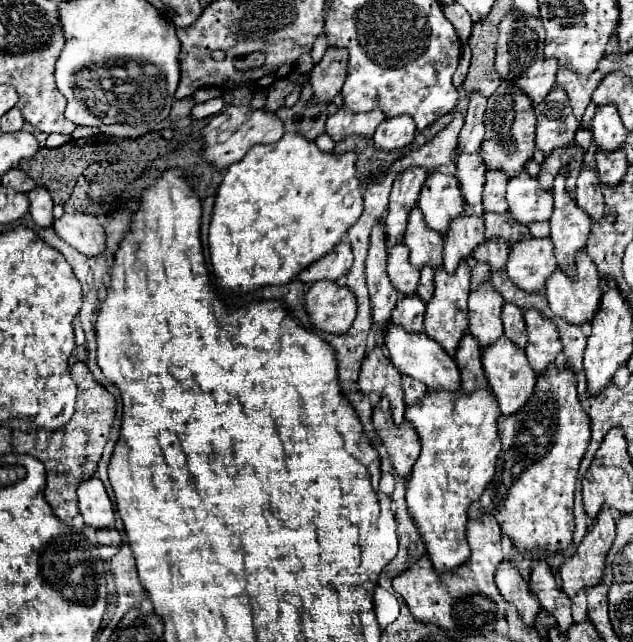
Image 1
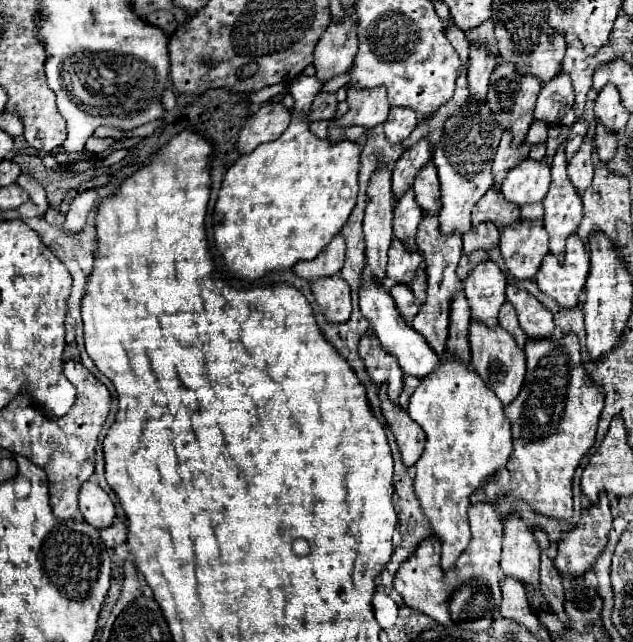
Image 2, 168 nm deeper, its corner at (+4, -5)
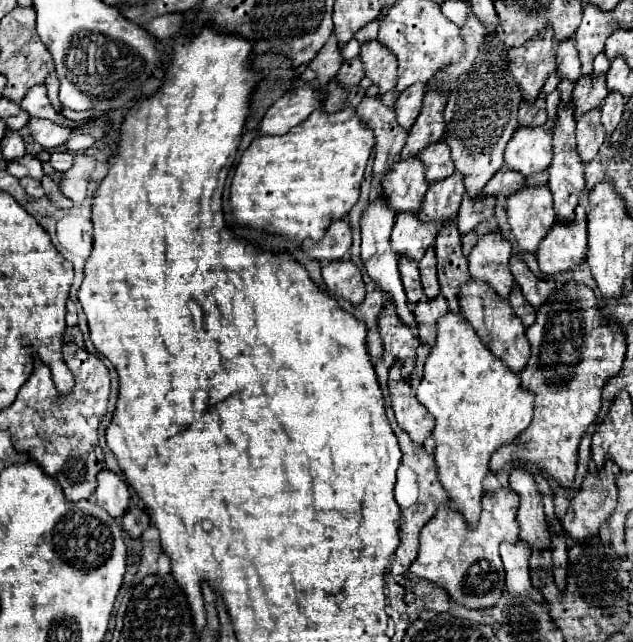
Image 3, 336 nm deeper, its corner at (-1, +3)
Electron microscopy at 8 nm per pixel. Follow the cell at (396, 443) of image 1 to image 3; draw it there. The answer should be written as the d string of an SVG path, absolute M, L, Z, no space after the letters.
M395 361L395 365L389 371L389 397L393 411L397 415L397 423L409 433L409 437L415 443L423 443L427 435L431 435L435 427L435 417L419 405L415 391L411 389L409 381L403 381L405 377L401 375L401 361Z

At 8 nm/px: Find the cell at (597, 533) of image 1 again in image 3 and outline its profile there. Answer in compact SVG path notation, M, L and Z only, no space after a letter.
M605 465L601 471L587 471L585 479L583 479L583 485L581 489L573 495L571 499L571 505L565 513L565 517L561 519L565 531L581 541L581 539L587 539L587 537L593 537L595 533L599 533L599 527L609 519L609 515L613 513L617 505L617 487L615 487L615 475L611 473L611 469Z

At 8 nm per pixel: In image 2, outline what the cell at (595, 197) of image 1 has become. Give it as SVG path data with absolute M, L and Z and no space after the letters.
M584 139L580 151L568 163L568 177L570 177L570 181L578 193L584 193L592 183L592 173L594 173L594 165L590 159L592 149L594 149L594 141Z

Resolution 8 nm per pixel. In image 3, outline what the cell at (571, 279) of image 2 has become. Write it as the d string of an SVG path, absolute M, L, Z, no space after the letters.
M575 209L575 219L567 225L553 223L551 231L539 243L537 261L543 273L559 273L577 267L587 255L587 219L585 209Z

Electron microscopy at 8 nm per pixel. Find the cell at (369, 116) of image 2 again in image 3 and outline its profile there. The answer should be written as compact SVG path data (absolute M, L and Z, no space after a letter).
M377 39L361 45L361 59L363 59L363 65L367 69L365 75L375 85L379 85L381 95L395 89L395 85L397 85L397 61L395 61L395 57L391 57L391 53L387 53L387 49L383 49L383 45L379 45Z

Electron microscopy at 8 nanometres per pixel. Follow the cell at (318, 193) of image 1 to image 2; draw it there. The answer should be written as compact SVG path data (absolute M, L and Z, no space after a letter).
M298 75L288 91L294 97L294 119L284 135L272 143L256 147L250 155L238 157L238 161L226 171L218 201L214 207L214 243L220 251L226 271L238 281L256 281L272 271L290 271L302 259L314 259L334 235L346 225L358 197L358 169L360 169L360 145L352 141L330 143L310 133L306 119L302 117L312 99L320 93L322 81L308 75Z

